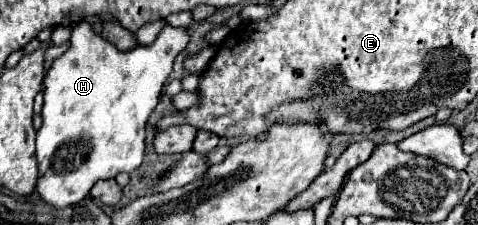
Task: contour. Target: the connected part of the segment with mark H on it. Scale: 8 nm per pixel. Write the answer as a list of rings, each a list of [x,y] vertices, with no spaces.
[[[89,22],[73,28],[71,48],[53,62],[43,80],[43,124],[37,130],[37,192],[47,204],[55,208],[75,206],[97,180],[139,168],[145,150],[147,118],[159,102],[175,56],[187,42],[187,30],[167,26],[151,46],[119,52],[97,36]]]

